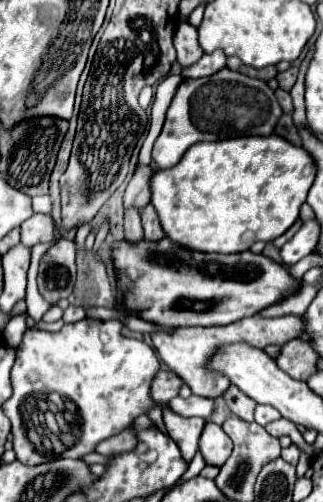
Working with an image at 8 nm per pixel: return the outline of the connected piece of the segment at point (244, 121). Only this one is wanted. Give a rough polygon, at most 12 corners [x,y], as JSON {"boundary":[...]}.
{"boundary":[[183,78],[153,146],[173,168],[203,140],[273,134],[267,82]]}

